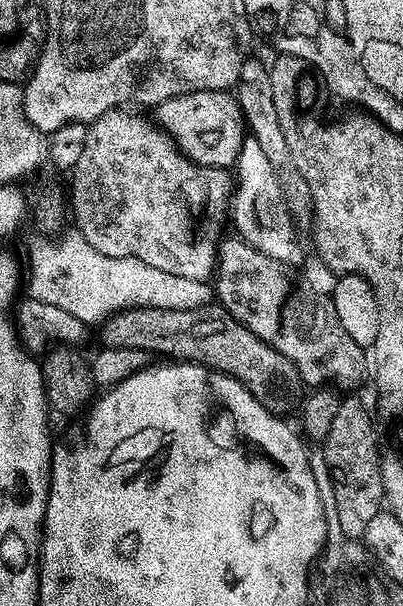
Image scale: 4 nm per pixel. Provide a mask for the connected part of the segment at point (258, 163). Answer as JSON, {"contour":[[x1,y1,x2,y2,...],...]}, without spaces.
{"contour":[[249,138,246,139,245,146,239,154,235,170,241,174,239,192,241,188,246,202,249,203,245,208,245,220,249,225,245,228,246,234,244,233,248,237,248,244,263,254,278,259,282,266,288,265,288,260,297,252,297,244,295,241,289,240,289,231,293,228,293,220,285,213,285,196,281,193,281,184,277,181,276,174,273,173,276,172,274,164,266,158,263,150,259,150,259,142]]}

